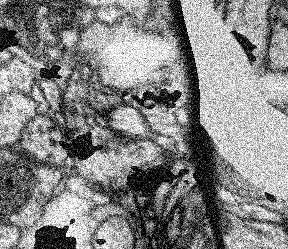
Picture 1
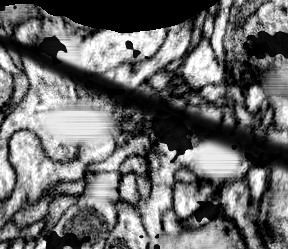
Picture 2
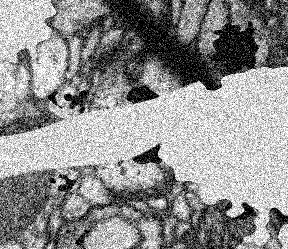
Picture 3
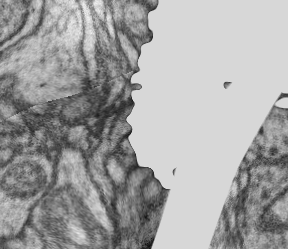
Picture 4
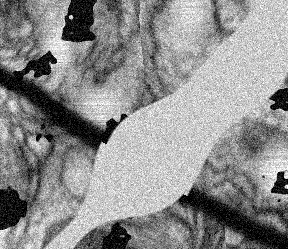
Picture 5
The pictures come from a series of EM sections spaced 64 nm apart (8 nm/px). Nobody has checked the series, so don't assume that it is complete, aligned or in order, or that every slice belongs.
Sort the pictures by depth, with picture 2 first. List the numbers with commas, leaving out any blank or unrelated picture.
2, 4, 5, 1, 3

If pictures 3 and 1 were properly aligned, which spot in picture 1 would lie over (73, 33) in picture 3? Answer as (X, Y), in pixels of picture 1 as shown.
(35, 83)

